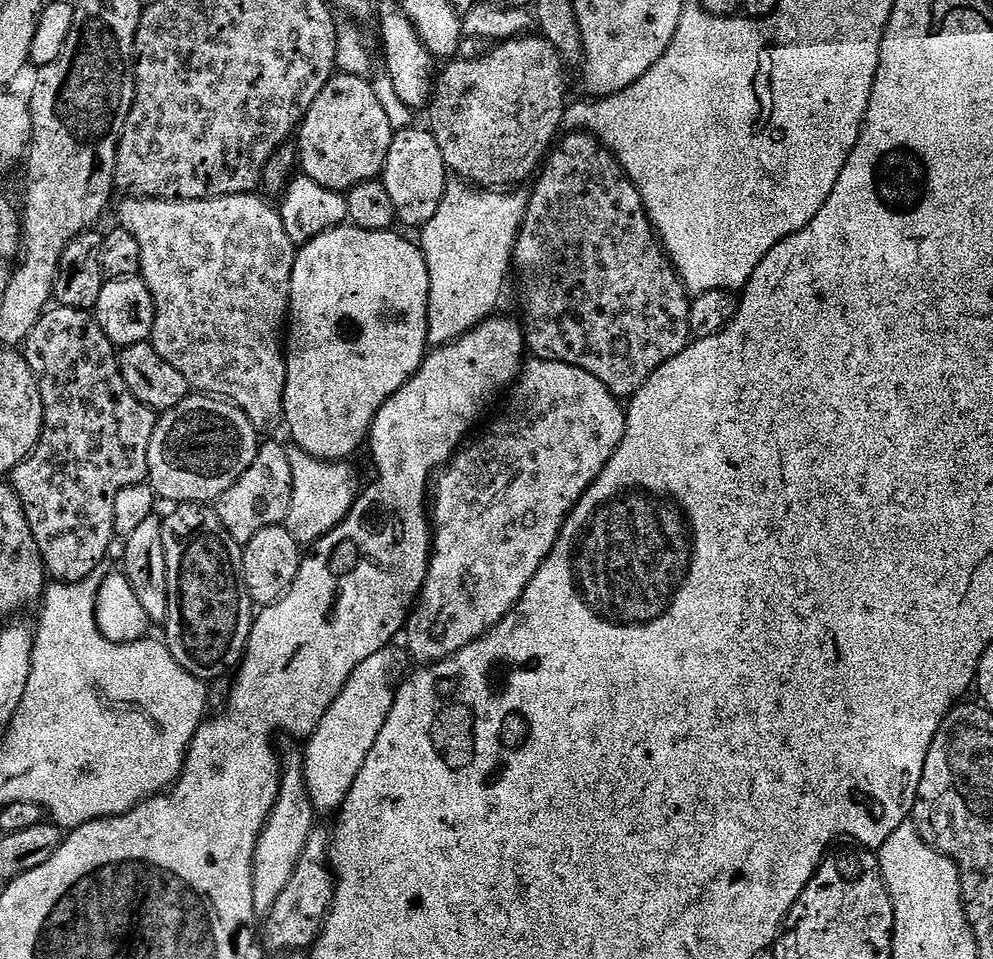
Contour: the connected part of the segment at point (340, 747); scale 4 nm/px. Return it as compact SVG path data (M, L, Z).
M396 647L378 650L378 654L356 667L346 686L342 686L342 694L334 698L316 731L307 737L308 749L302 752L304 781L317 813L335 813L344 803L354 786L354 778L358 778L362 766L366 766L366 758L370 758L370 750L374 750L374 742L378 742L378 734L382 734L382 726L386 726L396 675L406 661L405 649Z

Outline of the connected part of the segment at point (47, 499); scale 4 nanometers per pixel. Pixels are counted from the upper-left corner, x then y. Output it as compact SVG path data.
M54 306L45 311L38 320L38 326L30 330L27 340L22 345L23 355L31 366L31 370L39 382L39 394L43 402L43 432L36 444L36 449L25 458L10 474L10 483L13 490L24 507L26 518L30 522L30 530L40 547L40 553L44 559L44 567L50 573L51 579L56 582L73 584L84 580L88 576L97 575L99 566L103 560L109 559L108 551L116 540L116 527L114 526L114 503L118 498L118 490L126 490L126 486L143 483L148 477L150 438L156 429L157 413L136 399L133 392L126 386L126 380L122 378L120 362L116 346L109 340L109 336L102 330L93 313L82 310L74 310L72 307Z

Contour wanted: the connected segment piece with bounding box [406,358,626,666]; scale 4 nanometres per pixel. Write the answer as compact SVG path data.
M532 358L529 361L529 364L527 361L523 365L518 379L511 385L512 397L509 398L504 413L489 426L488 433L481 440L474 441L472 445L469 443L467 446L461 447L444 465L435 481L434 499L430 504L430 524L434 531L432 534L432 555L428 562L428 577L424 583L424 589L420 591L420 598L416 601L406 621L406 636L408 632L406 652L411 659L413 656L417 660L415 662L417 665L427 666L435 664L438 660L450 658L458 650L470 646L470 642L474 642L479 636L487 634L495 624L502 622L502 618L508 616L522 598L528 583L538 574L542 562L550 554L552 547L561 539L560 531L565 531L566 521L572 515L572 507L580 501L582 494L604 469L606 462L612 457L614 450L618 450L624 437L625 405L609 388L602 386L602 382L598 382L598 378L594 378L594 374L586 374L586 370L563 364L557 360Z

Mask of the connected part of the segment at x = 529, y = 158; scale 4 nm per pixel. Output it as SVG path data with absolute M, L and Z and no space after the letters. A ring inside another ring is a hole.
M529 34L497 43L476 60L456 58L449 64L452 65L444 73L435 77L430 107L426 112L430 131L442 150L449 173L456 175L457 172L461 181L481 190L508 190L523 185L520 183L541 167L562 132L566 64L560 51L550 46L543 36Z

